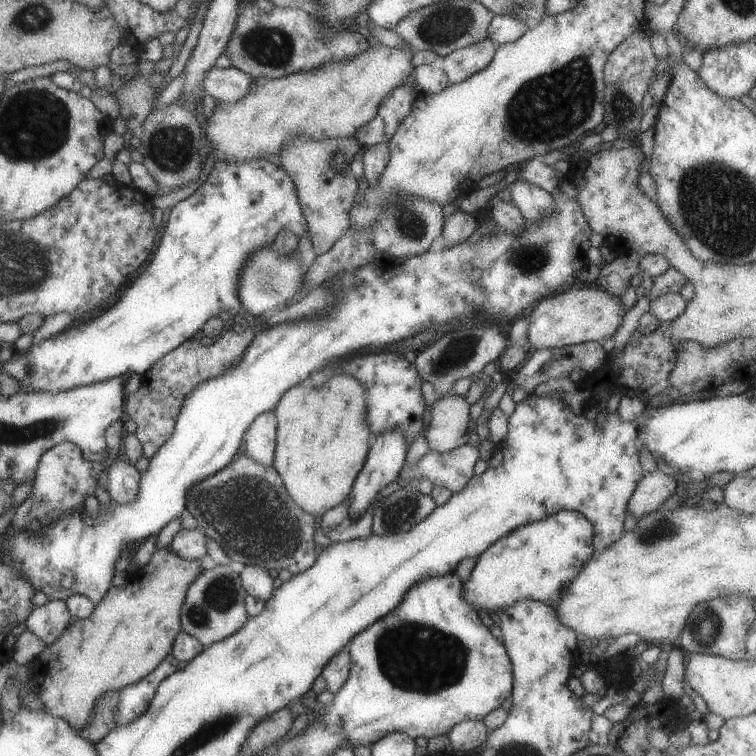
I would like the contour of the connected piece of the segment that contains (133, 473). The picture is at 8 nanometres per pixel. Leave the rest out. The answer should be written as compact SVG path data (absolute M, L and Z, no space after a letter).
M126 458L116 460L108 468L108 483L106 490L111 500L118 504L130 504L138 496L140 488L140 472Z

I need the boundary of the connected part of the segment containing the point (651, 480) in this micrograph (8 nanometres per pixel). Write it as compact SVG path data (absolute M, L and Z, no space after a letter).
M659 469L652 474L646 474L628 502L627 514L632 514L638 519L659 510L664 502L676 493L678 483Z

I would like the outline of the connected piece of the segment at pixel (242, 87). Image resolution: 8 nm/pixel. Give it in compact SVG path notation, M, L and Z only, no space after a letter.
M214 65L206 72L202 80L202 88L206 95L210 95L216 101L234 104L240 98L248 96L252 82L254 82L252 76L241 72L238 68L220 69Z

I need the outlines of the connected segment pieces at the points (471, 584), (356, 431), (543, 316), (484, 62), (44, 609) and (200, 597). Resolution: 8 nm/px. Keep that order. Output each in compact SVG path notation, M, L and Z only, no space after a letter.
M558 510L556 514L550 514L544 520L530 522L530 524L520 526L513 532L502 536L480 555L470 578L463 583L464 600L476 610L495 614L524 598L544 602L556 608L556 602L562 598L566 588L580 574L580 570L588 562L588 558L593 558L594 553L592 524L580 512Z
M334 374L328 382L322 386L321 388L314 387L313 383L306 379L304 382L297 384L287 390L284 393L284 396L280 399L276 410L274 410L277 414L277 445L275 448L275 459L273 460L273 467L278 471L278 474L282 477L284 485L286 486L286 490L288 490L288 494L292 496L292 500L302 508L302 510L306 510L306 512L310 512L310 514L314 514L314 517L324 515L326 510L330 510L330 508L334 508L334 506L339 506L343 504L345 501L348 501L349 494L351 489L353 488L354 481L362 468L364 468L367 454L370 450L370 444L372 443L371 432L368 428L368 423L365 420L365 408L366 408L366 391L361 382L358 382L354 377L351 377L347 374Z
M598 284L570 286L568 290L550 294L538 301L538 306L529 315L529 341L532 349L549 349L590 341L603 343L605 339L614 337L626 311L620 297Z
M486 38L441 58L439 65L447 74L450 84L459 83L484 70L494 58L499 46Z
M50 599L45 605L33 608L27 618L27 628L46 645L55 643L74 620L66 601Z
M228 565L206 569L187 588L181 606L181 630L197 638L205 647L224 640L239 631L249 619L240 575Z

